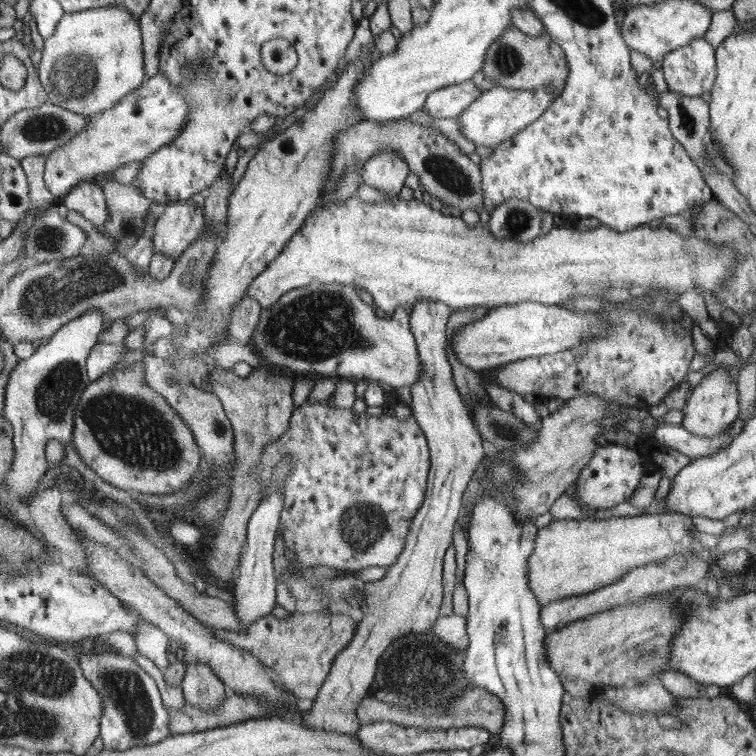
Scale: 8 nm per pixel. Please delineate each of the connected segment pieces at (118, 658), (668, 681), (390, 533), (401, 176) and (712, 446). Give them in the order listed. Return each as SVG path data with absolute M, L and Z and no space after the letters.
M120 654L79 655L79 666L84 677L102 696L104 709L100 716L100 738L103 748L125 751L132 747L156 744L173 734L168 714L156 682L138 665L132 656Z
M672 669L656 674L655 680L659 680L670 693L678 697L714 699L725 693L723 688L714 685L702 686L684 673Z
M307 399L302 406L294 409L292 413L289 428L286 433L277 441L274 446L278 448L278 454L290 454L294 458L295 470L287 476L287 482L284 483L284 506L282 518L280 518L279 527L282 540L285 542L284 556L289 562L296 562L302 567L308 566L328 566L336 570L359 571L369 566L390 566L402 554L404 547L407 546L407 536L411 532L412 520L415 519L419 508L426 502L427 484L431 472L431 450L427 444L426 434L415 420L414 416L407 420L400 421L394 416L381 415L379 418L368 416L366 412L360 414L358 419L354 418L352 408L332 408L328 400L315 401Z
M383 151L364 164L361 178L366 185L380 190L388 197L394 197L404 187L409 174L407 162L399 153Z
M736 420L718 436L704 438L704 436L696 436L696 434L688 432L681 425L661 423L654 431L653 438L662 446L670 446L670 448L678 450L693 460L714 454L716 451L720 451L722 447L726 447L730 441L734 440L734 437L744 431L745 424L743 421Z

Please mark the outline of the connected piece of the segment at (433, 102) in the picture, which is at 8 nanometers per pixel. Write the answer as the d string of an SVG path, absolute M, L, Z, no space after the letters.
M468 80L432 92L422 109L424 112L428 110L428 116L432 116L432 120L458 118L480 95L482 90L472 80Z

